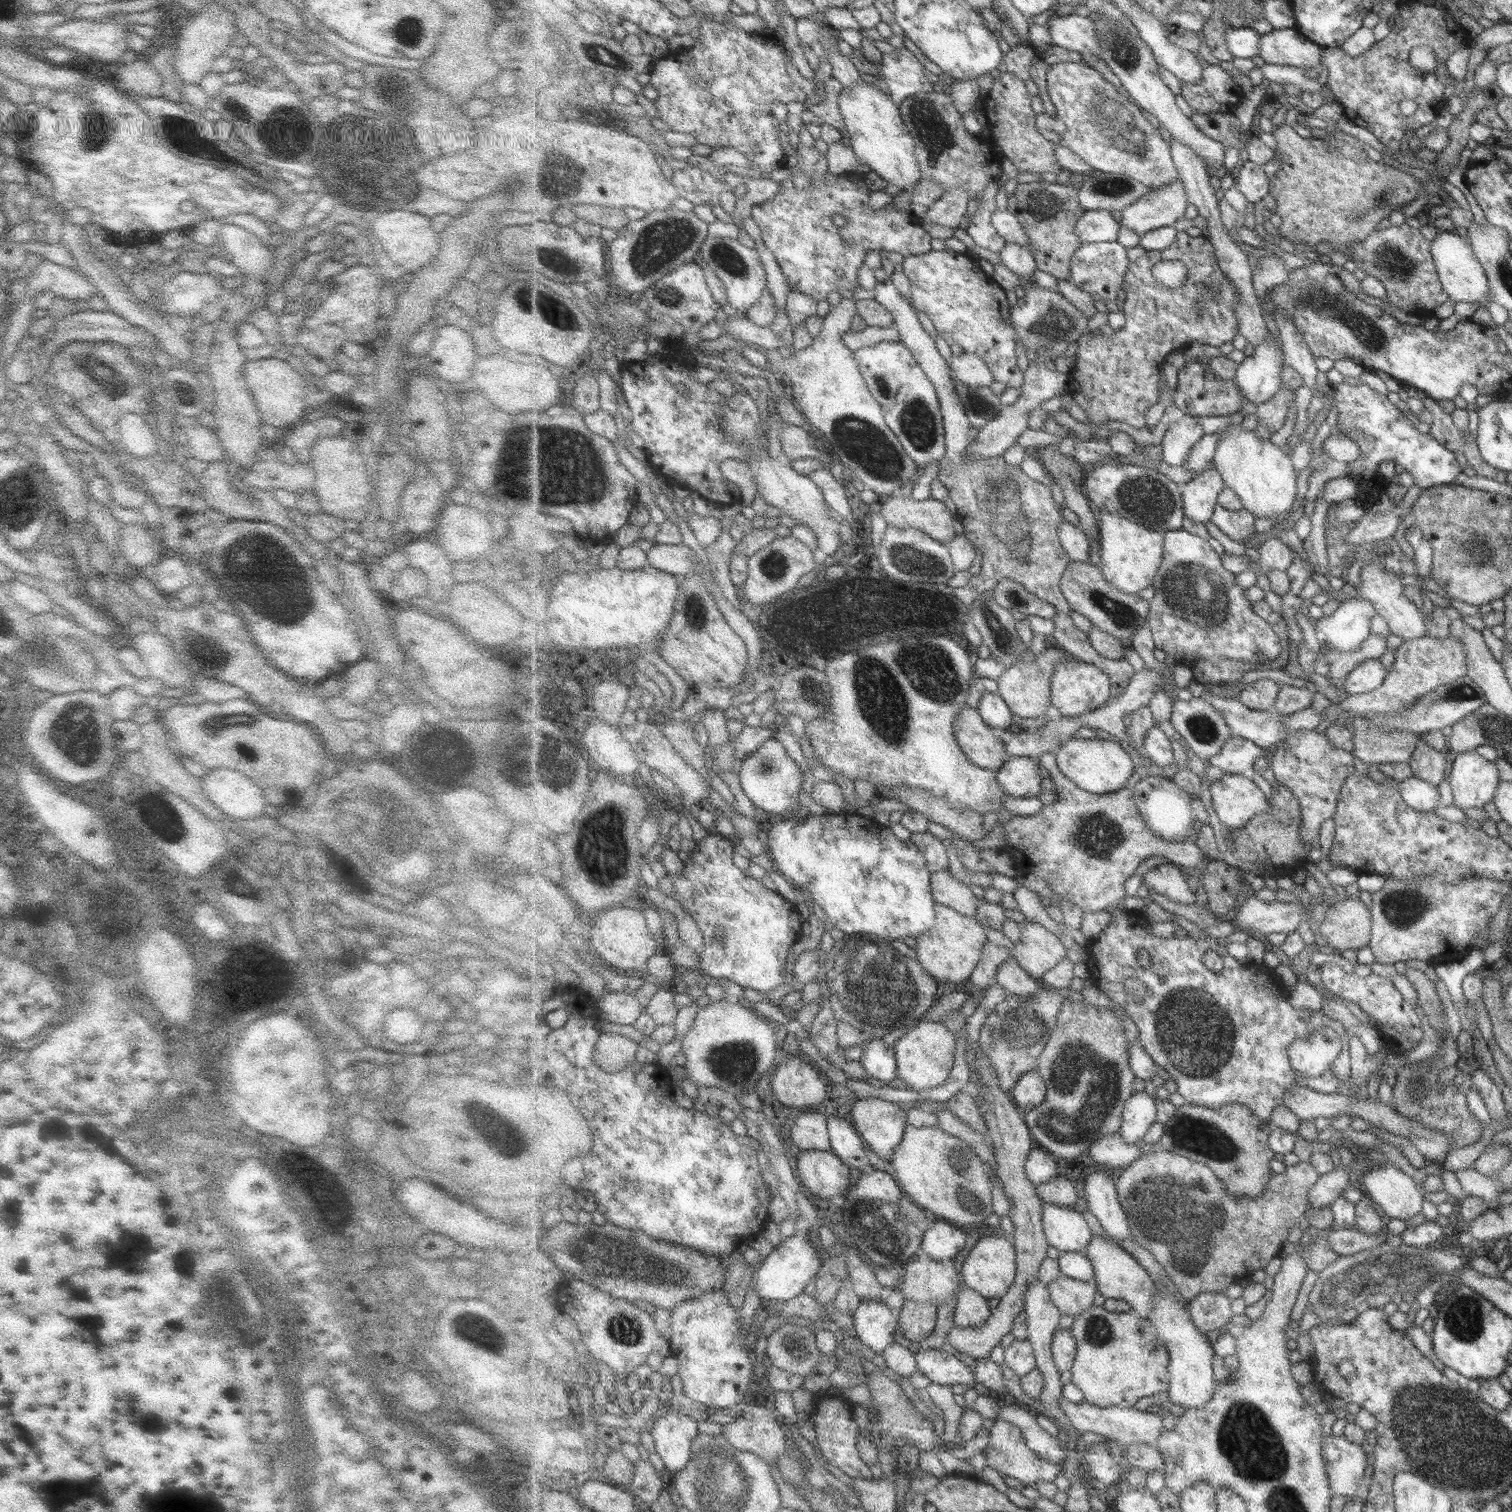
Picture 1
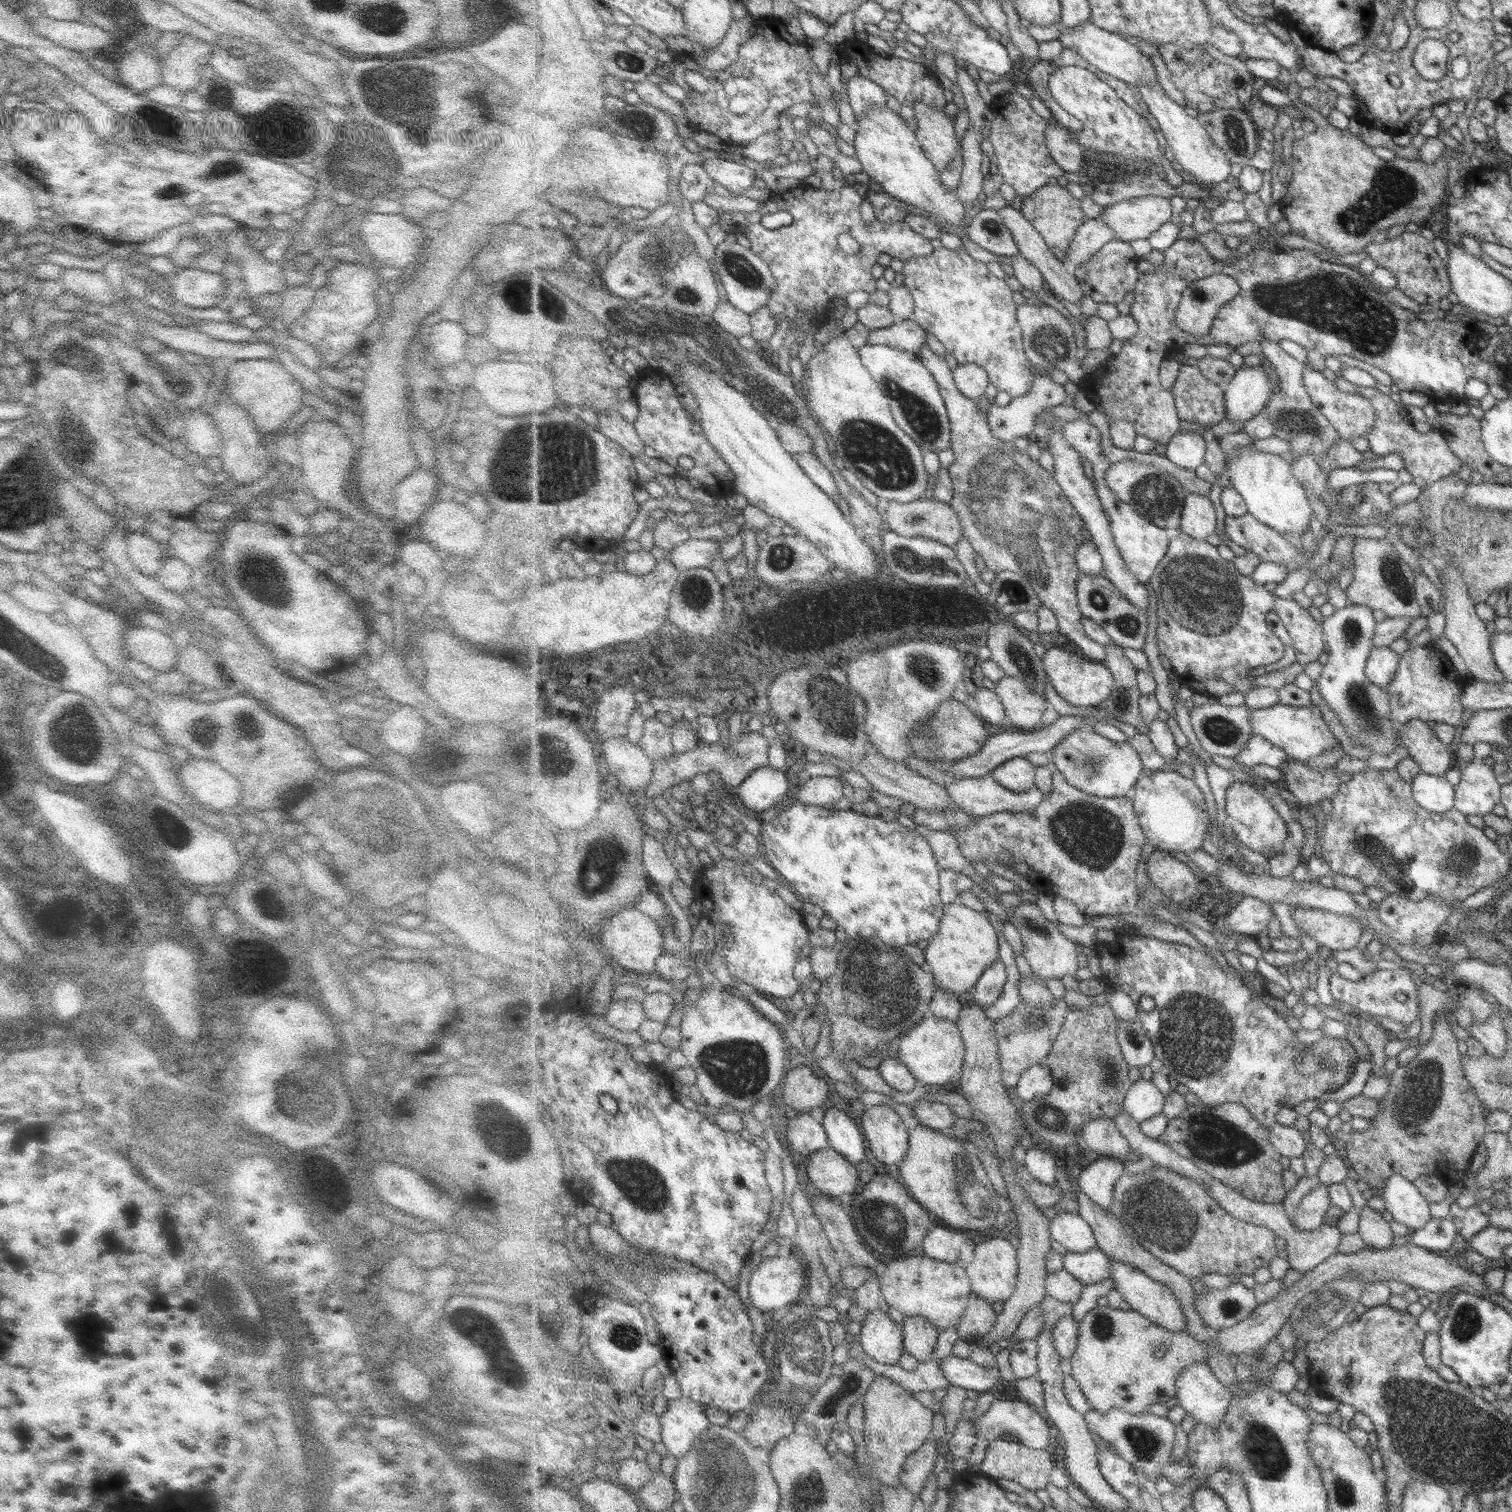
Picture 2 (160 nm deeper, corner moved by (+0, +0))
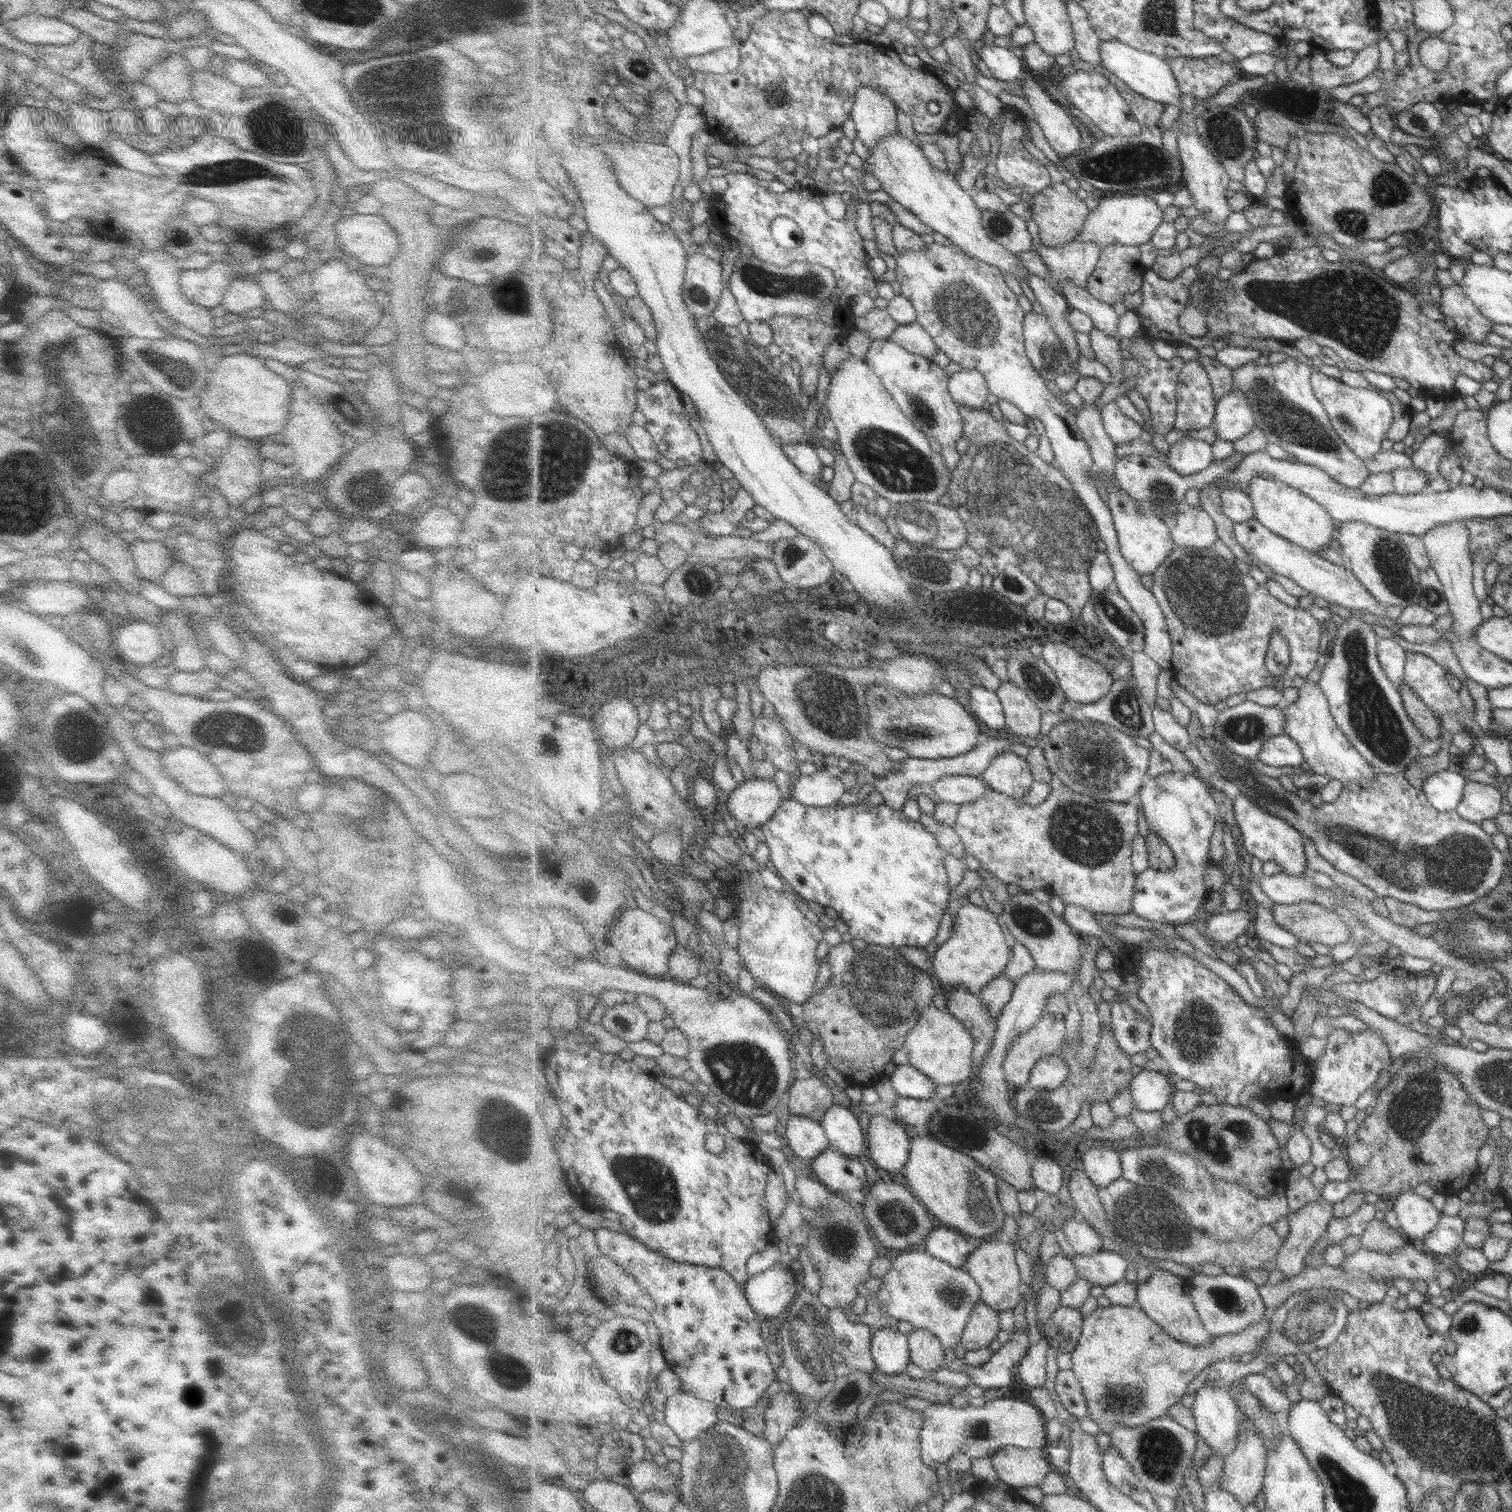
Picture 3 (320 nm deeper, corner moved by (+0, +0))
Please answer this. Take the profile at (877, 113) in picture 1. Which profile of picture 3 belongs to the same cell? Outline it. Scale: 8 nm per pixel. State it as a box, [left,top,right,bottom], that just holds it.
[865,133,1031,282]

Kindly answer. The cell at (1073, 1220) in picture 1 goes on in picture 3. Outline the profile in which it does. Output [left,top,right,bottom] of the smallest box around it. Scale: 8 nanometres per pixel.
[1063,1217,1102,1256]

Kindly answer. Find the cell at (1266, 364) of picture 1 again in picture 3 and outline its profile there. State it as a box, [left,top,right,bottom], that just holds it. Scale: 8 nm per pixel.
[1213,391,1256,443]

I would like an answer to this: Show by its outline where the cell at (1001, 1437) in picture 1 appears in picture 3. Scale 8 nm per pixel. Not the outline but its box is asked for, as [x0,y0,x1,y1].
[992,1447,1052,1490]

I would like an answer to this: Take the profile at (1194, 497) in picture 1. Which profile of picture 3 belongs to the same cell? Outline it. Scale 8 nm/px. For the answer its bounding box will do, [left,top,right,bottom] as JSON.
[1170,507,1219,550]

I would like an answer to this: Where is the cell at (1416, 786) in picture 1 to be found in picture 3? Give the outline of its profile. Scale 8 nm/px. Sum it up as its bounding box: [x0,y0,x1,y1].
[1422,768,1466,813]

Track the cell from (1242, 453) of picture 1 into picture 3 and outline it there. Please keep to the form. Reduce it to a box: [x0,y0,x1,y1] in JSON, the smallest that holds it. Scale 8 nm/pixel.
[1248,476,1338,555]

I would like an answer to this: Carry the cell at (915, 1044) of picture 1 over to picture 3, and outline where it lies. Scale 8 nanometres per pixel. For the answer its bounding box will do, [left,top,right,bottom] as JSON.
[903,1005,974,1085]

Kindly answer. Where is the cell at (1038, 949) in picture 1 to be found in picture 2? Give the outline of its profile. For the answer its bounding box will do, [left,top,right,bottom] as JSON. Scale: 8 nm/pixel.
[1009,901,1079,980]

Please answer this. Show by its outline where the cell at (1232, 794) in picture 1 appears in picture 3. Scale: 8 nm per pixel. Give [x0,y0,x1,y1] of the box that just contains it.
[1233,792,1307,876]

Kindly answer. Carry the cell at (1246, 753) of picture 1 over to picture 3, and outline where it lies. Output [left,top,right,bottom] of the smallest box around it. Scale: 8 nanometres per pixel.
[1259,735,1306,766]

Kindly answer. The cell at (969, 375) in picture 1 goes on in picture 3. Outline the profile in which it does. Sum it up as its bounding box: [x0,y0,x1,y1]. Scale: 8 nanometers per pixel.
[948,369,991,409]

